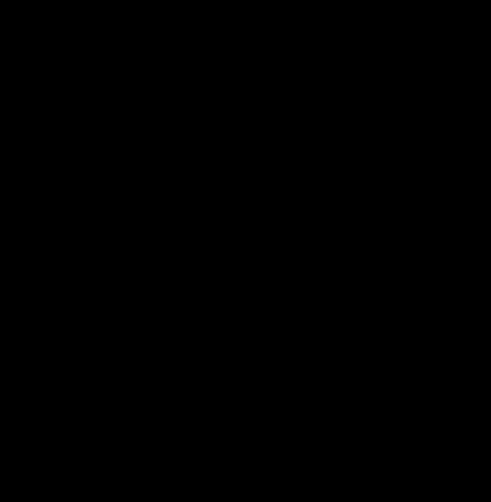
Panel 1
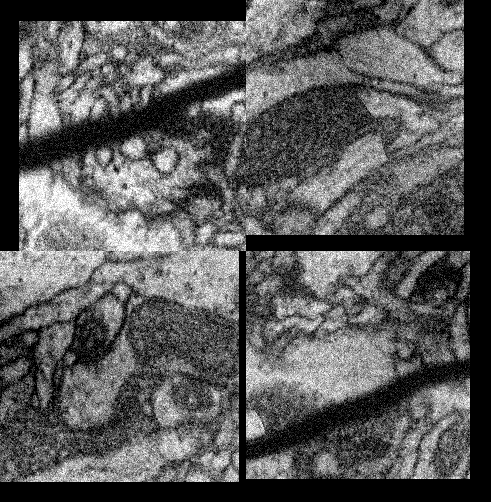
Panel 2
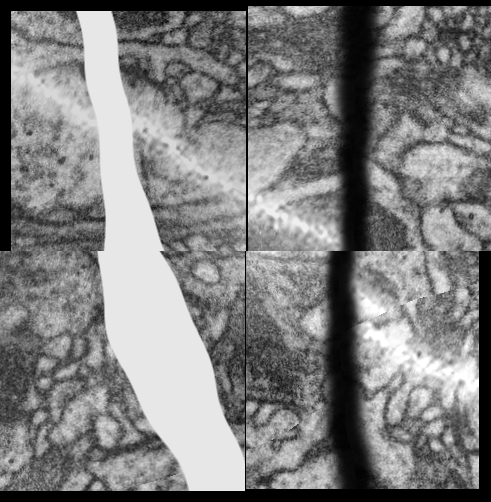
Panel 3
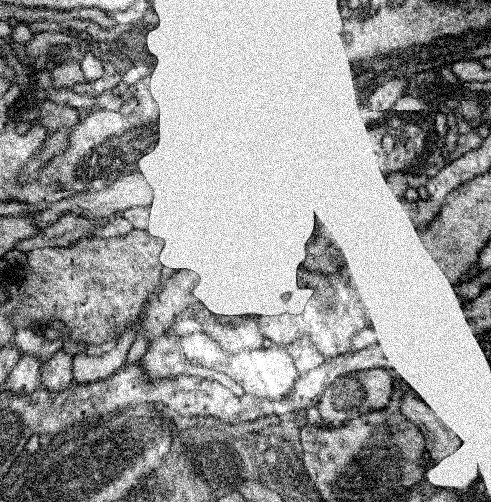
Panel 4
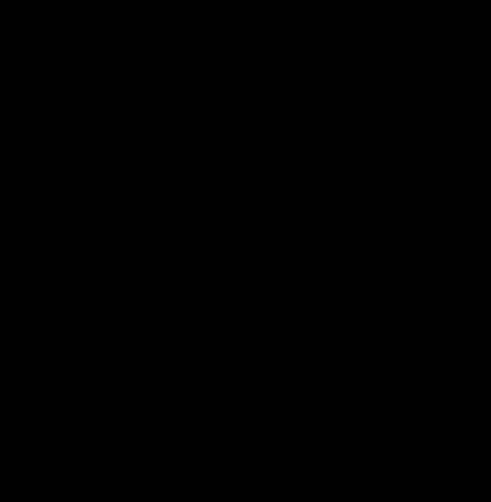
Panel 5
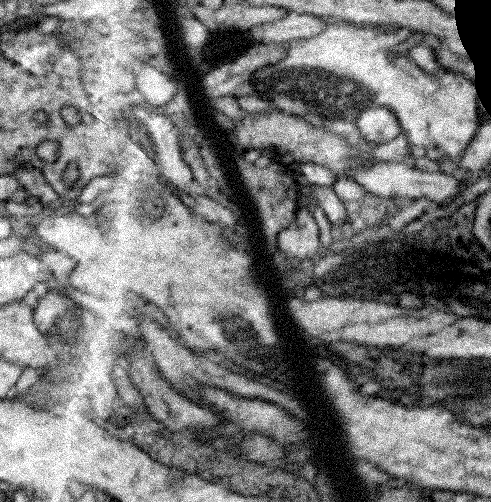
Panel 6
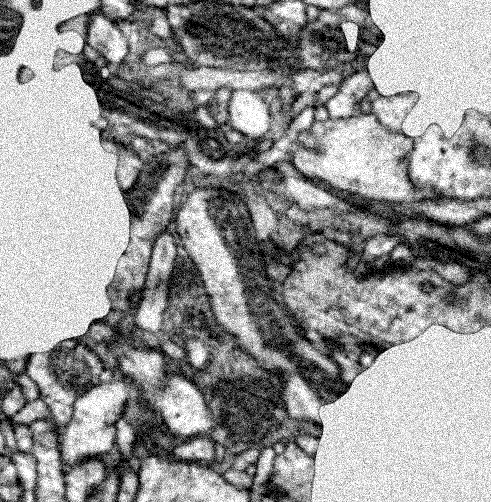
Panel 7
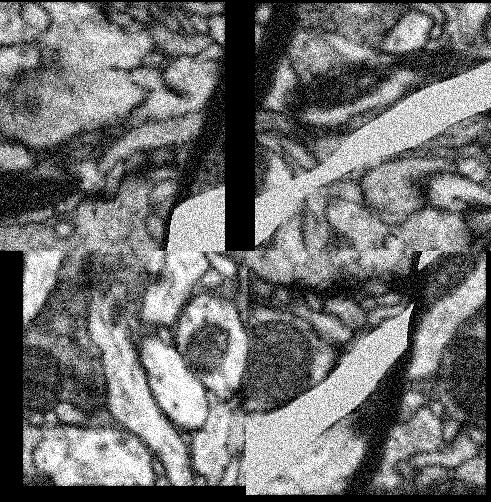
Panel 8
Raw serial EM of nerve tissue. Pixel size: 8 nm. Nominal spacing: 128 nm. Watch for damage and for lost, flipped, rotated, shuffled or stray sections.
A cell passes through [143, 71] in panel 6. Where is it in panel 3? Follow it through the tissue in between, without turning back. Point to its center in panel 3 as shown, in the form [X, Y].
[406, 24]

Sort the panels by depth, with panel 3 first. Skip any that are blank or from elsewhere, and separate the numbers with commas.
3, 7, 8, 4, 2, 6

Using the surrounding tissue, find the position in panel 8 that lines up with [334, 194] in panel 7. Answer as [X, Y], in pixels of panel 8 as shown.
[158, 127]

